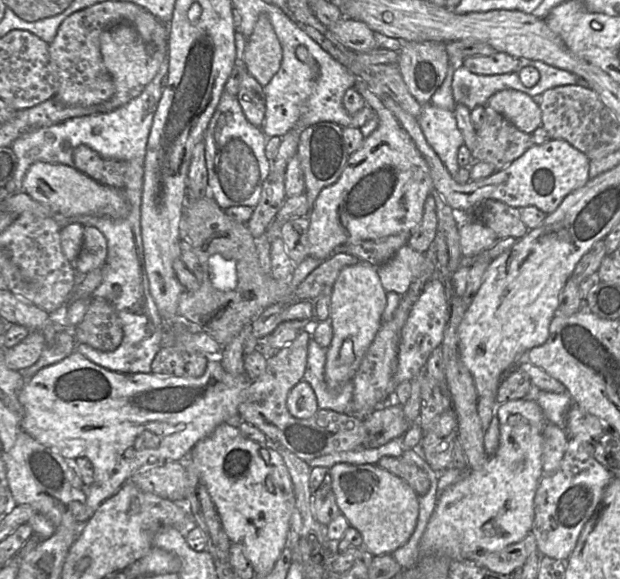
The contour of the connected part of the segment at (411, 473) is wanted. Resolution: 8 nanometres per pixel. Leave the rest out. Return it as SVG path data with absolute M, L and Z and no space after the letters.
M383 457L378 461L377 465L403 479L415 491L418 498L424 496L430 489L431 483L428 474L401 457Z

